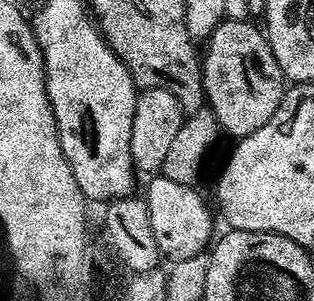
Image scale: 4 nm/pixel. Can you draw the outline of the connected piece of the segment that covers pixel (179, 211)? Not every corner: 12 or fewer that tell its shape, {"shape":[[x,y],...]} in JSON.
{"shape":[[162,174],[145,191],[160,257],[204,255],[211,212],[198,187]]}

